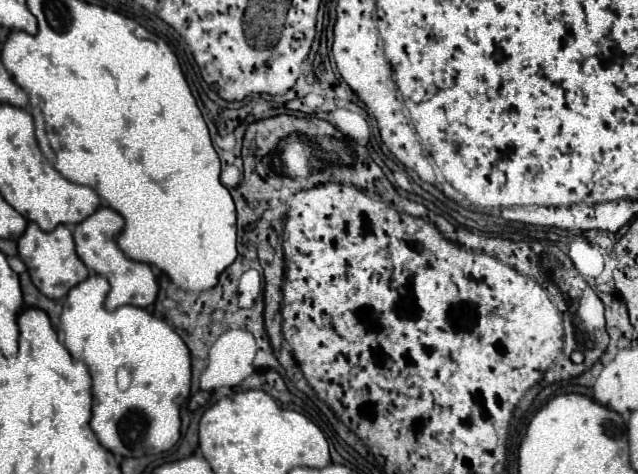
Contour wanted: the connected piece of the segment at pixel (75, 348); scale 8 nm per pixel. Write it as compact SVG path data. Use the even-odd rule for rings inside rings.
M90 274L84 282L80 282L78 286L70 288L68 296L64 298L64 304L62 304L62 316L60 316L60 330L64 332L64 346L68 348L68 352L72 354L72 358L76 360L82 360L88 370L90 370L90 376L92 376L92 420L90 420L90 426L92 430L96 432L98 440L102 442L102 446L106 446L106 450L114 452L114 454L120 454L120 456L144 456L144 454L158 454L158 452L164 452L164 450L170 450L178 438L180 438L180 404L190 396L190 352L184 344L184 340L176 334L176 330L162 318L156 318L154 314L150 314L146 308L138 308L138 306L120 306L118 310L112 310L108 312L102 304L104 304L104 298L110 290L110 284L106 282L104 276L100 274ZM118 368L126 368L132 376L132 382L126 390L120 390L118 384L116 384L116 372Z

